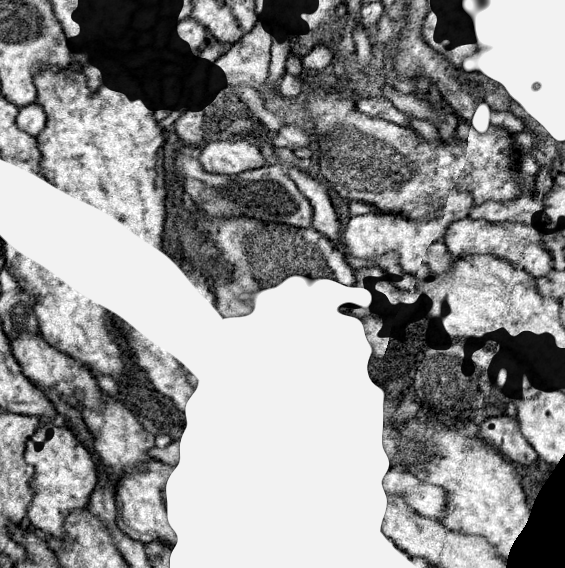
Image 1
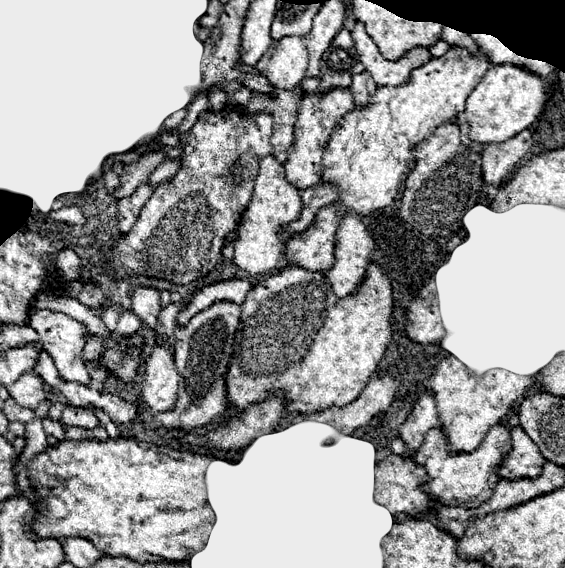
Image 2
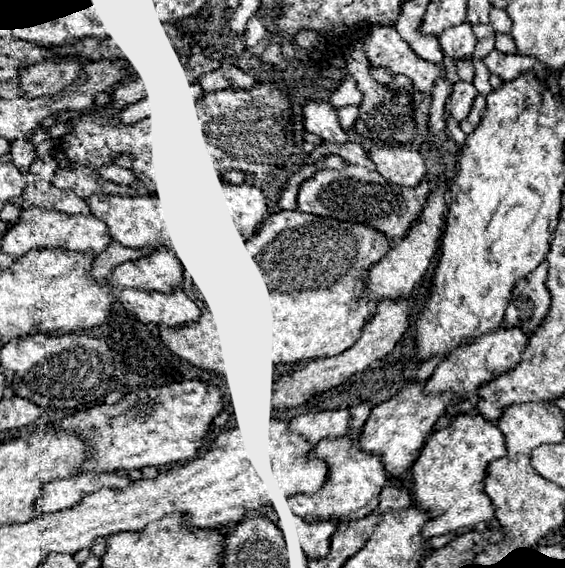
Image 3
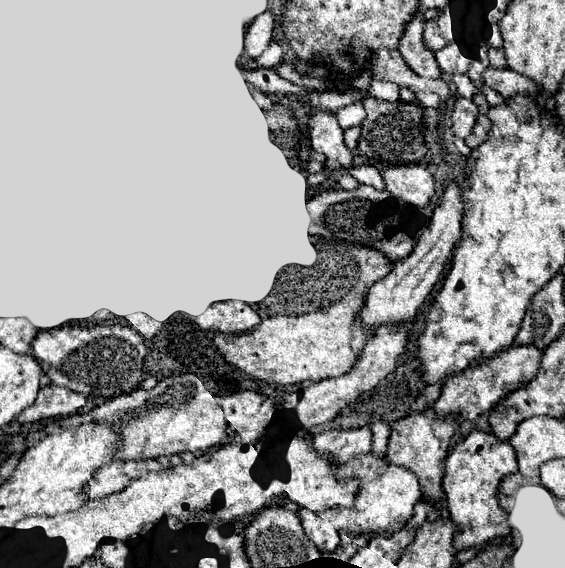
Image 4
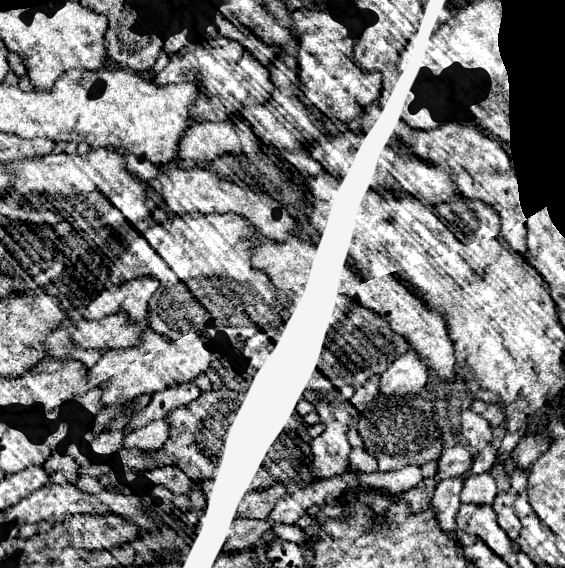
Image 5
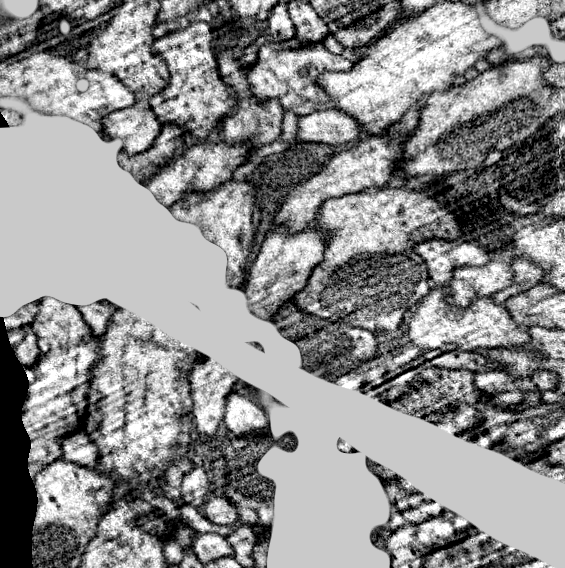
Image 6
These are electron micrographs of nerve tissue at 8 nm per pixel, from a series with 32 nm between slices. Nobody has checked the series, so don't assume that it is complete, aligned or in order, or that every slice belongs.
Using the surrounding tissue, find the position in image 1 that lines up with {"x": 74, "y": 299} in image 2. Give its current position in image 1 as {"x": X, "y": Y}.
{"x": 285, "y": 68}

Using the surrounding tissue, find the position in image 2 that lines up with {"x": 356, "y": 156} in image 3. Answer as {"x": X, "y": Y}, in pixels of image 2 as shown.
{"x": 169, "y": 342}

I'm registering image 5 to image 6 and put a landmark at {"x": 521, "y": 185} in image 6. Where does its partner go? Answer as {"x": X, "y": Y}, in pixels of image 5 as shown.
{"x": 38, "y": 259}

